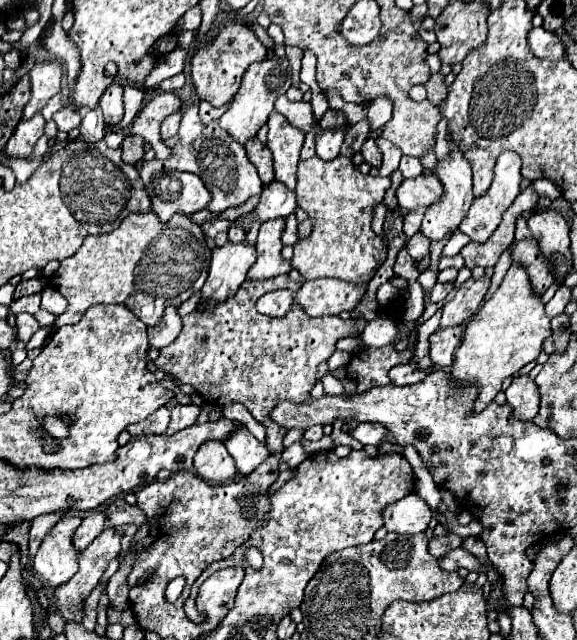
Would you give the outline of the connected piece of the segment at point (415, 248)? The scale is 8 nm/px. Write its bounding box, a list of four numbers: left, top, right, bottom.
[406,232,430,264]

